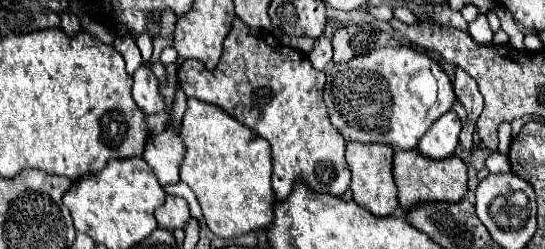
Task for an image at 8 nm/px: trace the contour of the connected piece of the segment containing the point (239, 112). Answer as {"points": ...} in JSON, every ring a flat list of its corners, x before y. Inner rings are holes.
{"points":[[235,18,223,42,219,66,209,70,203,62,191,58,181,64,177,80,189,98,219,106,271,144,271,182,277,202,287,200,297,182,303,182,313,192,331,196,341,196,349,188,351,172,345,162,345,140,331,126,321,94,325,72,315,70,305,54,279,44,273,34,249,28]]}

